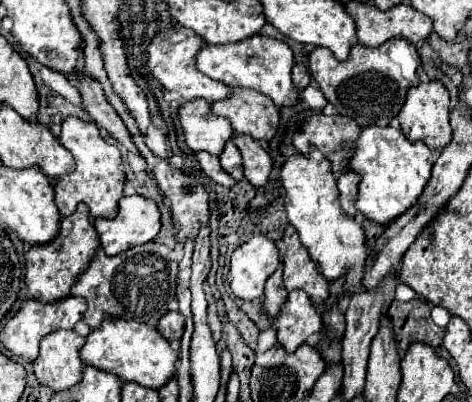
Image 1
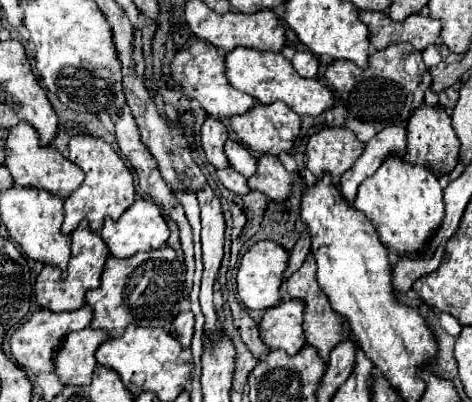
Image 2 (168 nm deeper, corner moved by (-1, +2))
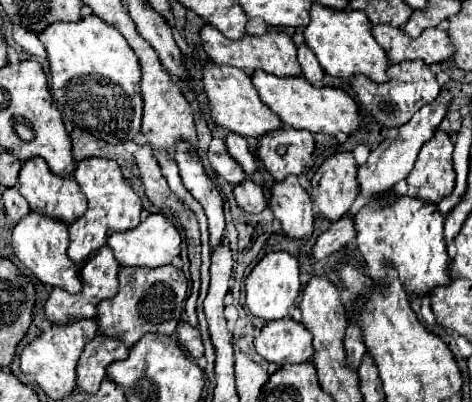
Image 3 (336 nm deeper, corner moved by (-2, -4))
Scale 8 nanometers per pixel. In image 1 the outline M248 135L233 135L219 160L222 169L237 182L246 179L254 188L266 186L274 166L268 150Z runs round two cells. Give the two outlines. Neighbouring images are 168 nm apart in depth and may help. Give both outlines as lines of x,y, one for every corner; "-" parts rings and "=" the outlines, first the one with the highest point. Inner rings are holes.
233,135
231,141
235,142
242,154
244,179
254,188
266,186
274,166
268,150
248,135
=
229,141
225,144
224,151
222,151
222,155
220,155
219,160
221,162
222,169
224,169
227,174
230,174
231,178
235,178
237,182
244,179
243,158
235,142

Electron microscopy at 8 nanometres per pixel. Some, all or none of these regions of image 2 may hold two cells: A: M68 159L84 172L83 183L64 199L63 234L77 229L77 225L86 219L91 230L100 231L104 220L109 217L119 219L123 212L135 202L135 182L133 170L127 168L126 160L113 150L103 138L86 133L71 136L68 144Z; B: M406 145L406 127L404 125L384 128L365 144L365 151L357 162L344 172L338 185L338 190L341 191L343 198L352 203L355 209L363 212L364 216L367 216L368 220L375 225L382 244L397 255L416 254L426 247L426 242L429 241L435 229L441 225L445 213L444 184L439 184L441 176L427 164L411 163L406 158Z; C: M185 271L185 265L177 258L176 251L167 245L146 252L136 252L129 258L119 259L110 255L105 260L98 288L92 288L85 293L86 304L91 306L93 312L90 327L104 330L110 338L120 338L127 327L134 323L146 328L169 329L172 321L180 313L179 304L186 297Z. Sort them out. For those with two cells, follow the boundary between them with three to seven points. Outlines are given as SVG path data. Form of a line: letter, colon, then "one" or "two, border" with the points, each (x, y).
A: one
B: two, border (405, 155), (391, 152), (372, 175), (367, 177), (358, 186), (352, 202)
C: one

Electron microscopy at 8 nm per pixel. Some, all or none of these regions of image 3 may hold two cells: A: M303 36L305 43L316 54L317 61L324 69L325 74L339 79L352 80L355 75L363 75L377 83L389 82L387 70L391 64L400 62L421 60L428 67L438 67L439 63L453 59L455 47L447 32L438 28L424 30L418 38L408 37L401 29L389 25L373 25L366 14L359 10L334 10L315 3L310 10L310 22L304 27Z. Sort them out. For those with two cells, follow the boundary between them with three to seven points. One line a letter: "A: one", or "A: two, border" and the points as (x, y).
A: two, border (373, 25), (371, 34), (387, 53), (387, 58), (391, 63)

